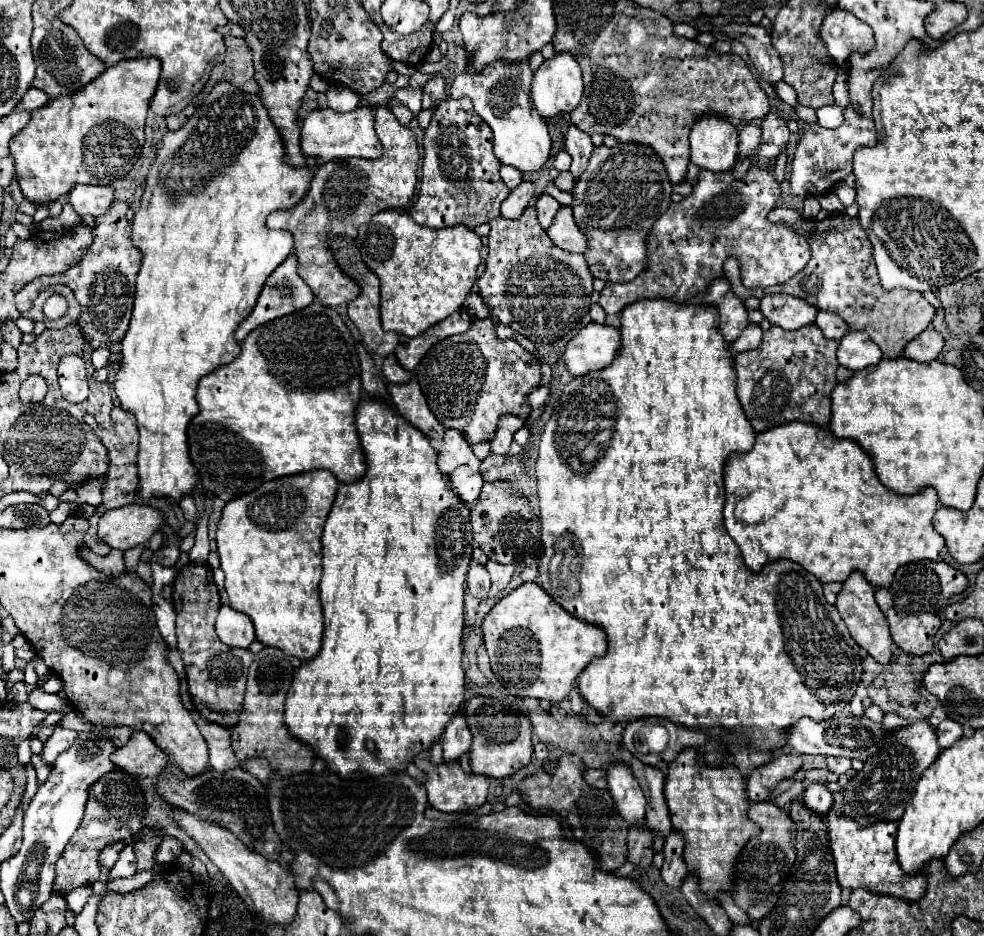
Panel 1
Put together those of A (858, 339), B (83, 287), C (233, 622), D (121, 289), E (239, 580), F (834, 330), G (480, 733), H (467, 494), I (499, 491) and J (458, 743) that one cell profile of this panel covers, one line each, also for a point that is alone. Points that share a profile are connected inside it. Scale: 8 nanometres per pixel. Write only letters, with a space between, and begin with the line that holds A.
A
B D
C
E
F
G
H
I
J

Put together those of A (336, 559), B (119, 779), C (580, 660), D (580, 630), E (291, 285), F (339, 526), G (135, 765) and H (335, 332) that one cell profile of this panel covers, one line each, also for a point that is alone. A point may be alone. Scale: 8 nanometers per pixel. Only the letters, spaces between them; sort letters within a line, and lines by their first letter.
A F
B
C D
E
G
H

